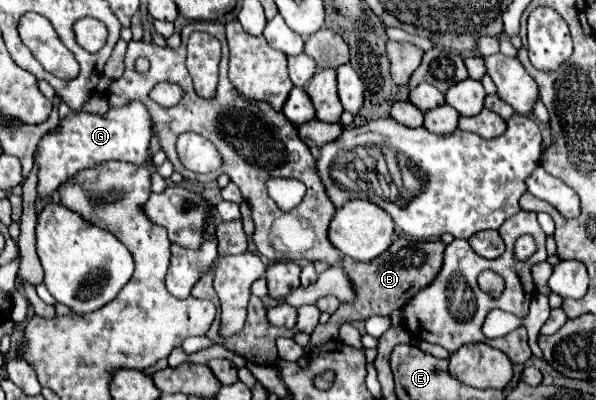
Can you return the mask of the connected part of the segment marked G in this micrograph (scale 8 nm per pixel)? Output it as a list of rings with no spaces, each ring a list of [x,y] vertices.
[[[130,100],[120,108],[110,108],[104,116],[68,114],[60,118],[54,132],[38,142],[34,162],[38,164],[38,198],[46,200],[56,188],[84,168],[92,168],[106,160],[124,160],[146,164],[152,138],[152,116],[140,100]]]

